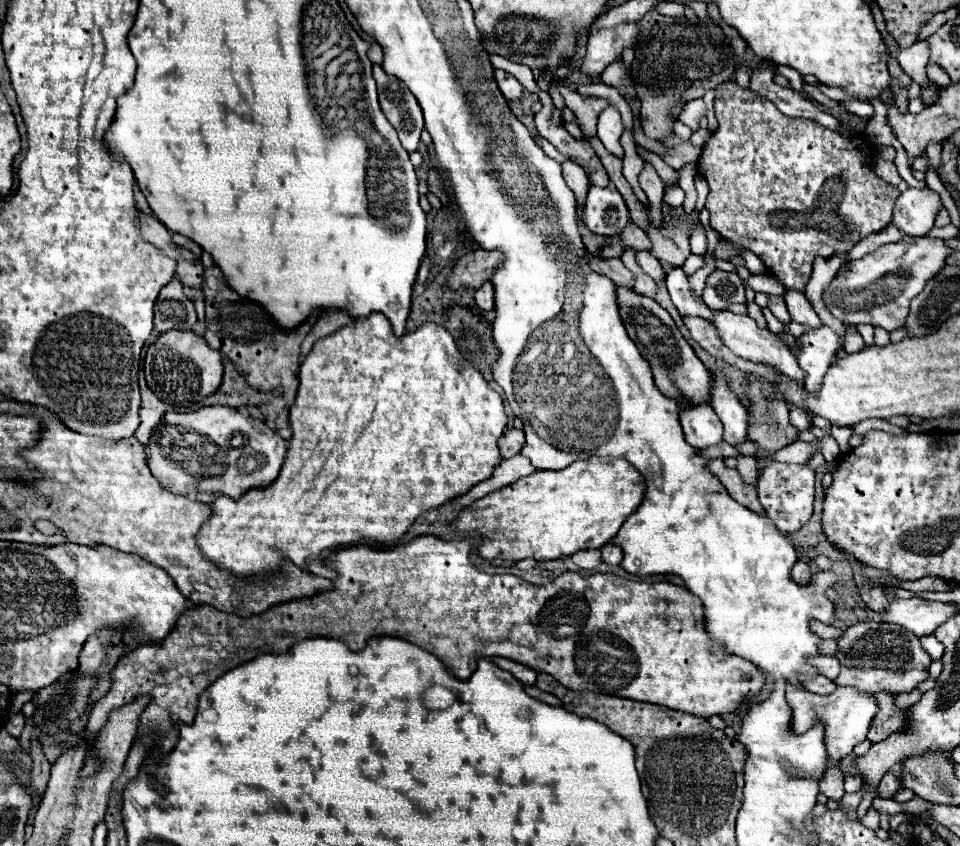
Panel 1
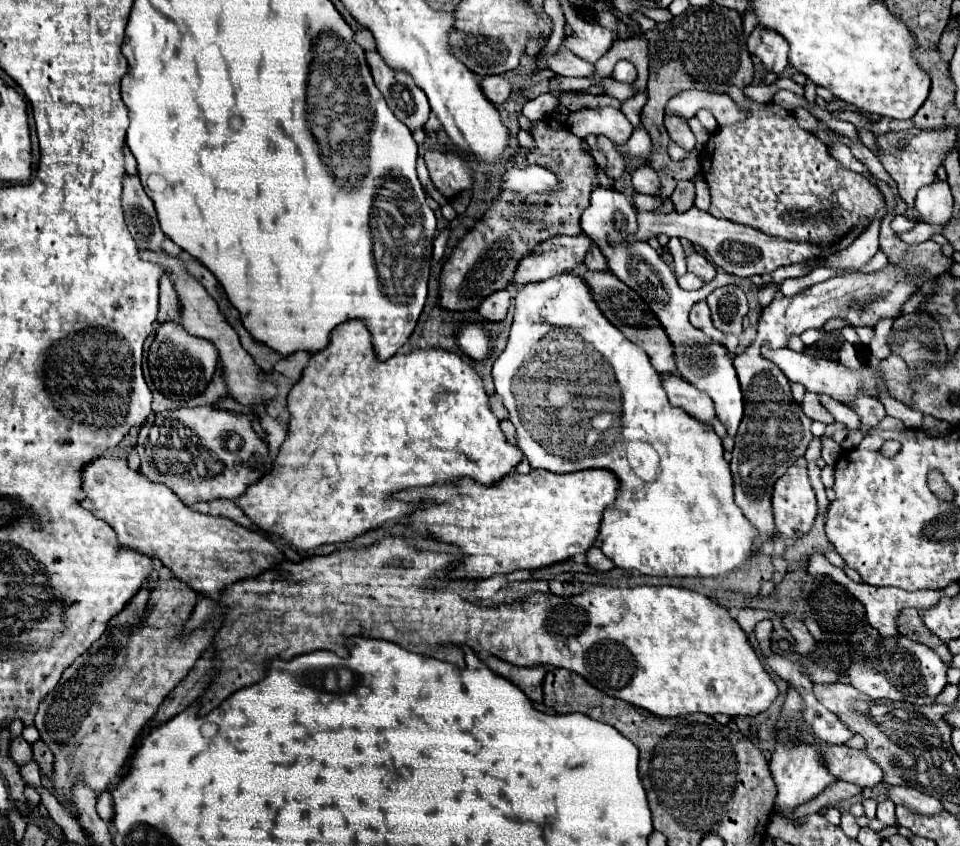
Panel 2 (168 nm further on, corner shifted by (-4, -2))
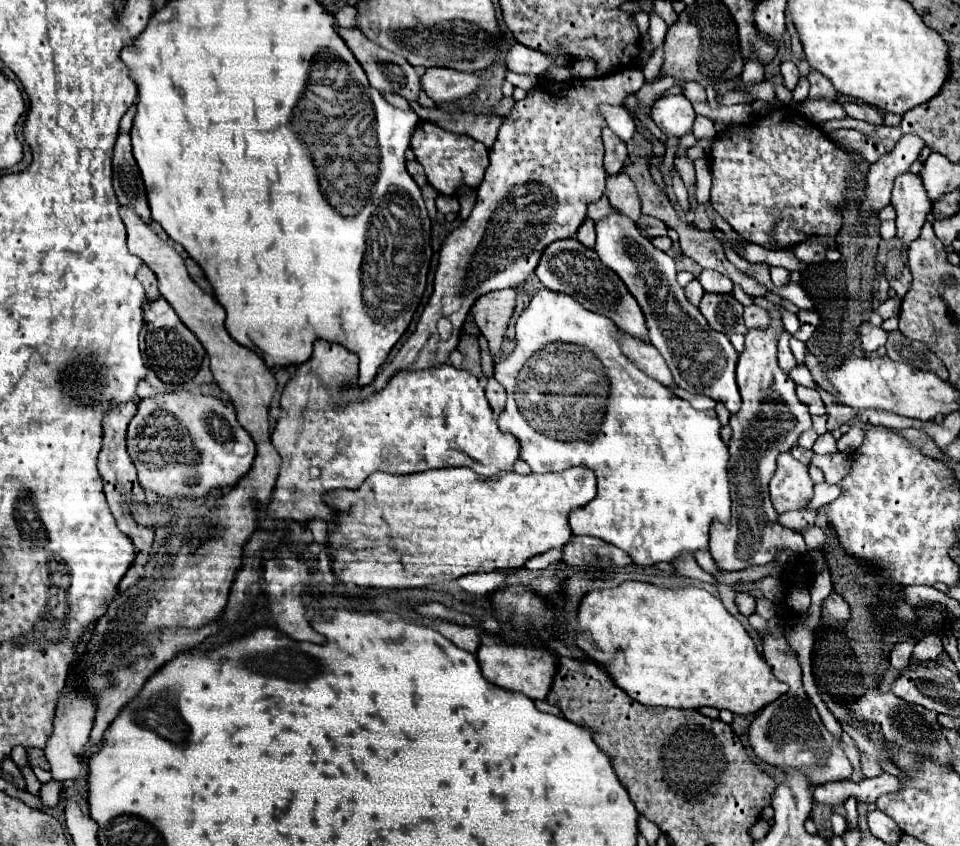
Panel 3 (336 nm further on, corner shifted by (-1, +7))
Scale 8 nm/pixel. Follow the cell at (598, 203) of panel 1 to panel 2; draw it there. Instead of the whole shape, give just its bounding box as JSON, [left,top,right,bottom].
[580,185,744,437]

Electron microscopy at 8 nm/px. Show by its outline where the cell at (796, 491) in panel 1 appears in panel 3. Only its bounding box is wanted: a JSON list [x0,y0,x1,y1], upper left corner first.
[769,452,813,514]

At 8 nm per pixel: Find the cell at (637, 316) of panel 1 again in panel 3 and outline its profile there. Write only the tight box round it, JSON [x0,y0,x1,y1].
[535,238,647,342]

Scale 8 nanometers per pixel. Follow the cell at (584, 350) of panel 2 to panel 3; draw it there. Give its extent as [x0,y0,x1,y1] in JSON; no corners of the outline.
[495,290,731,566]

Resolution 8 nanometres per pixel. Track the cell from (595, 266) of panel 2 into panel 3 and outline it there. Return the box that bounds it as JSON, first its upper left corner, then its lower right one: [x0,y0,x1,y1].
[577,218,595,248]

